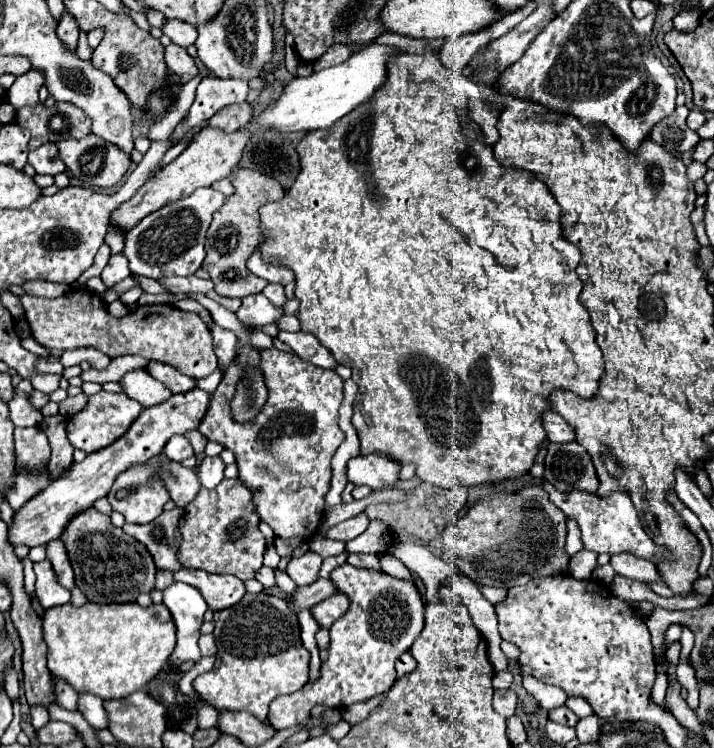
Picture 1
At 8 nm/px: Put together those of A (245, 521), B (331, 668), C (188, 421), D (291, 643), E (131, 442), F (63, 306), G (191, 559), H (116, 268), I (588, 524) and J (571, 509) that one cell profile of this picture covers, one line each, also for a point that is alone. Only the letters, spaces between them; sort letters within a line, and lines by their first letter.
A G
B
C E
D
F
H
I J

